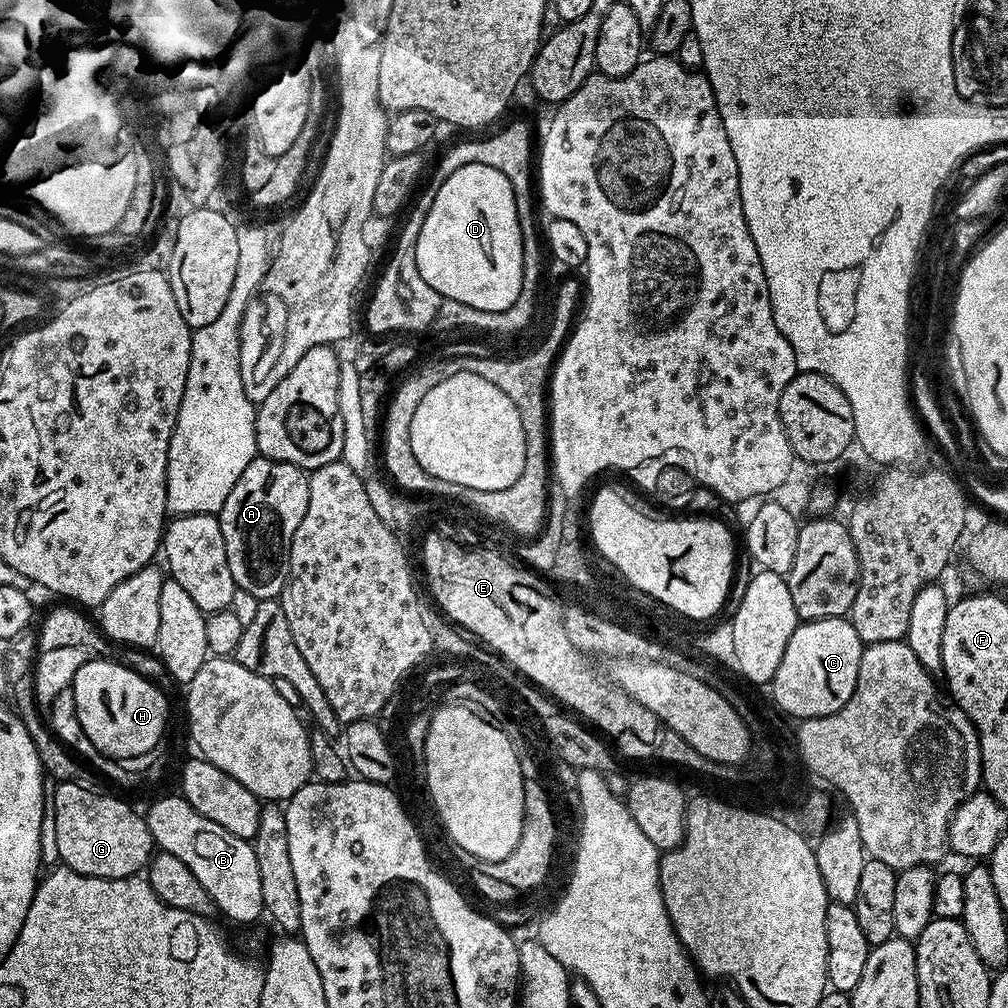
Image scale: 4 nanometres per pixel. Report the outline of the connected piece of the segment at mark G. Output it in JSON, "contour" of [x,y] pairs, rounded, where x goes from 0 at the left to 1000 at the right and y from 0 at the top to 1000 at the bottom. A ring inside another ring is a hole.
{"contour":[[[65,778],[58,786],[55,803],[57,831],[60,848],[66,860],[102,873],[137,873],[146,870],[161,845],[150,813],[111,790],[94,790],[89,783],[81,778]]]}

